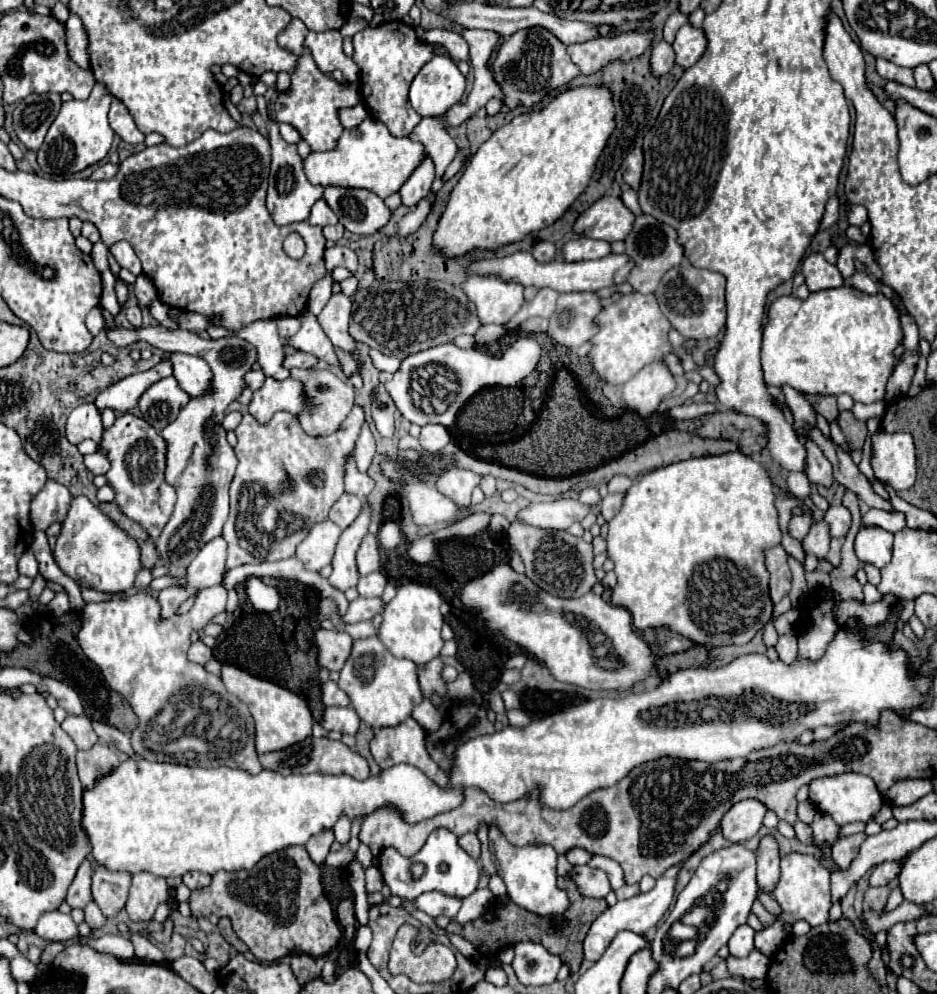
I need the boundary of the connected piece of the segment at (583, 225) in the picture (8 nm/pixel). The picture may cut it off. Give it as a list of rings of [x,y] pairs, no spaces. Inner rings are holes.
[[[601,197],[595,205],[591,205],[585,213],[579,215],[575,223],[575,231],[579,235],[603,241],[623,241],[627,233],[633,229],[635,215],[625,207],[621,197]]]

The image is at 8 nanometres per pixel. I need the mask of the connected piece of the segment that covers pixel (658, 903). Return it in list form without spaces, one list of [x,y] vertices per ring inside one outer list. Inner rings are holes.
[[[685,861],[671,865],[671,867],[657,879],[655,887],[653,887],[649,893],[635,895],[635,897],[631,897],[631,899],[627,899],[627,901],[617,901],[617,903],[615,903],[613,907],[609,907],[601,917],[597,917],[595,923],[591,925],[587,937],[585,937],[585,943],[583,943],[583,947],[585,947],[585,959],[597,961],[597,959],[605,953],[607,945],[611,943],[611,939],[613,939],[619,931],[623,931],[623,929],[631,929],[631,931],[635,931],[635,933],[647,933],[647,931],[651,931],[651,929],[659,923],[659,919],[669,911],[669,907],[671,907],[671,903],[673,903],[673,899],[675,899],[677,877],[679,877],[679,871],[683,869],[683,865],[685,865]]]

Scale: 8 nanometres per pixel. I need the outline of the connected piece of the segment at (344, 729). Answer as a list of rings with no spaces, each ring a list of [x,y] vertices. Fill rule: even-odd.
[[[327,707],[321,725],[327,731],[339,731],[343,735],[355,735],[359,729],[359,715],[353,707]]]

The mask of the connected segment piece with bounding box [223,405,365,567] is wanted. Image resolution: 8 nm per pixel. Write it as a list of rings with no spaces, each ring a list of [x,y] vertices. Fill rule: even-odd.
[[[355,405],[351,415],[343,421],[343,425],[327,435],[327,437],[311,437],[303,433],[297,419],[289,413],[275,413],[269,425],[259,425],[251,413],[243,415],[243,421],[235,429],[237,445],[235,455],[239,459],[235,479],[231,483],[231,513],[223,527],[223,539],[229,545],[227,567],[237,567],[245,563],[263,563],[263,561],[279,561],[295,555],[295,547],[307,537],[313,525],[327,519],[333,503],[345,493],[343,489],[343,461],[351,453],[365,413],[363,407]],[[259,483],[269,497],[267,507],[257,515],[255,529],[257,533],[269,533],[273,537],[239,537],[237,517],[239,517],[239,497],[243,485]],[[287,525],[283,531],[281,527]]]

